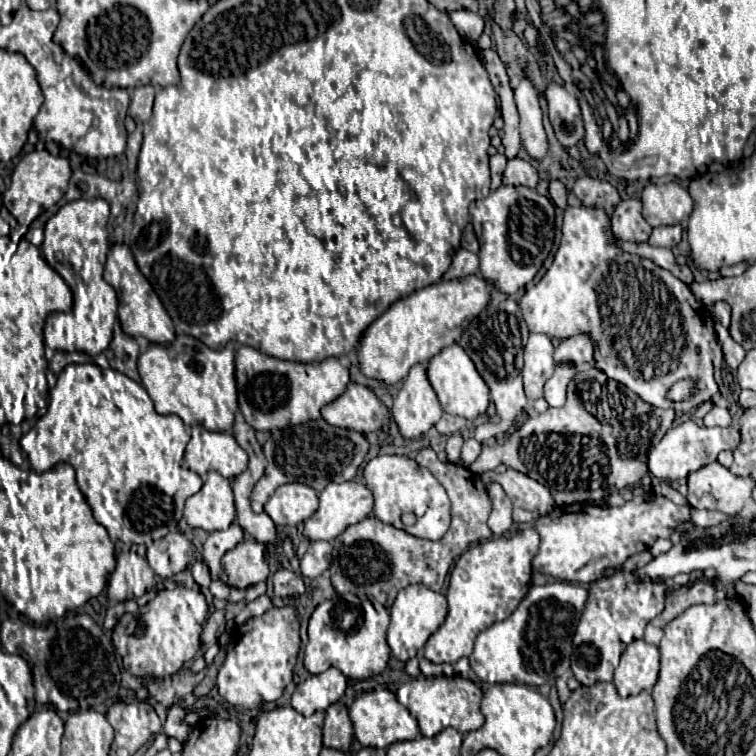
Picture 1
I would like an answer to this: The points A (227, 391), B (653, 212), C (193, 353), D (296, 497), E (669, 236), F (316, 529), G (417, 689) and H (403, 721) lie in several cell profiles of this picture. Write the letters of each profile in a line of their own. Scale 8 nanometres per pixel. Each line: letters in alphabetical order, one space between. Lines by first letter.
A C
B
D
E
F
G
H

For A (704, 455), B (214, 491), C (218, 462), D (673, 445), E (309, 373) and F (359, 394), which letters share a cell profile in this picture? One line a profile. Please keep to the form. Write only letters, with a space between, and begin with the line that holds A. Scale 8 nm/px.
A D
B
C
E
F

